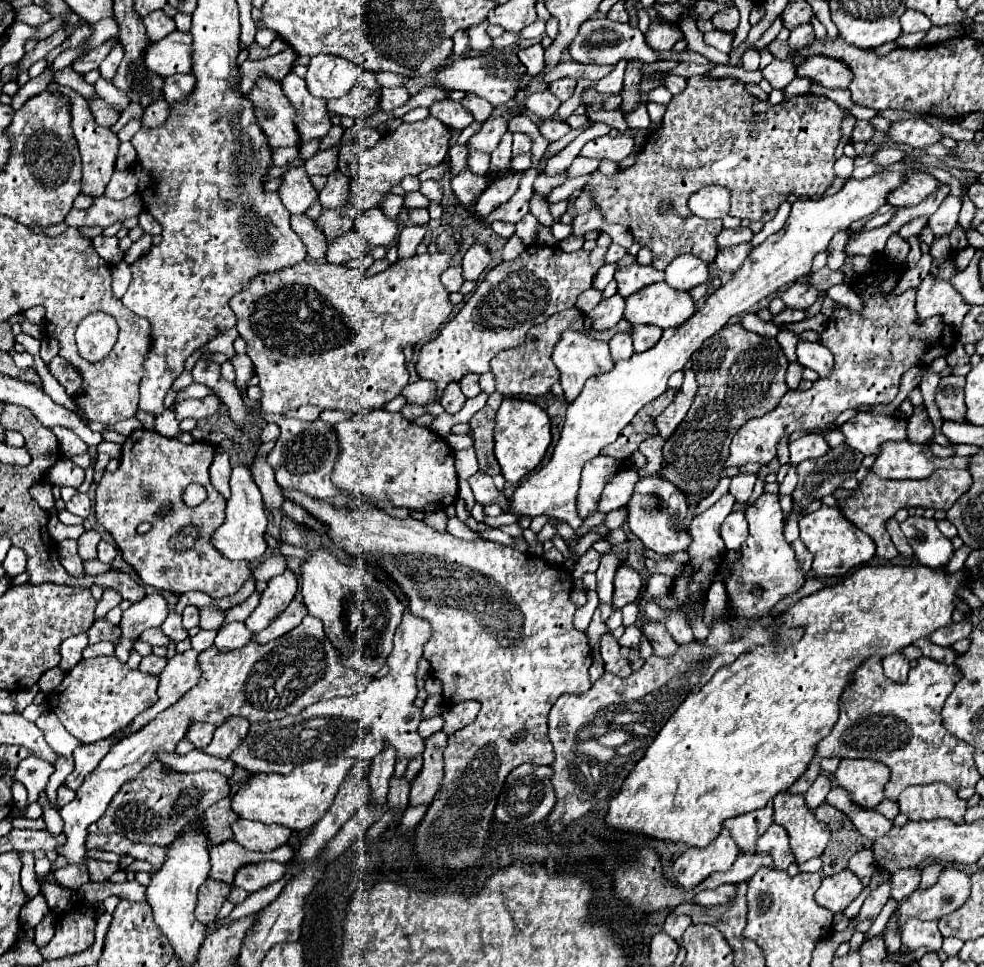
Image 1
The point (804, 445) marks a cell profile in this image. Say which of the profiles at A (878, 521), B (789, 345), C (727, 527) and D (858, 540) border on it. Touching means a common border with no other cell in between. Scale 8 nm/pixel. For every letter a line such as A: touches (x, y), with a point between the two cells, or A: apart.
A: apart
B: apart
C: apart
D: apart

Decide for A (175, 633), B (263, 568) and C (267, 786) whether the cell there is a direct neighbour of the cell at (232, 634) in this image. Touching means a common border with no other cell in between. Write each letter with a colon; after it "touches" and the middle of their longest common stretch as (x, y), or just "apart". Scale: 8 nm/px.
A: apart
B: apart
C: apart

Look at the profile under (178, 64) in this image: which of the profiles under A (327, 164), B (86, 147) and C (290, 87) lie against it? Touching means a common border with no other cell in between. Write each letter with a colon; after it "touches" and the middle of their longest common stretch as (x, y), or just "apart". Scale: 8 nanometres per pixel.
A: apart
B: apart
C: apart

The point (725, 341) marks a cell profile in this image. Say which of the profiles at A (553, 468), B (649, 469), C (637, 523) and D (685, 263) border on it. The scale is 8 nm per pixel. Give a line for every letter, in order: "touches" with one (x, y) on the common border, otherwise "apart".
A: touches (708, 338)
B: touches (662, 457)
C: touches (676, 486)
D: apart

